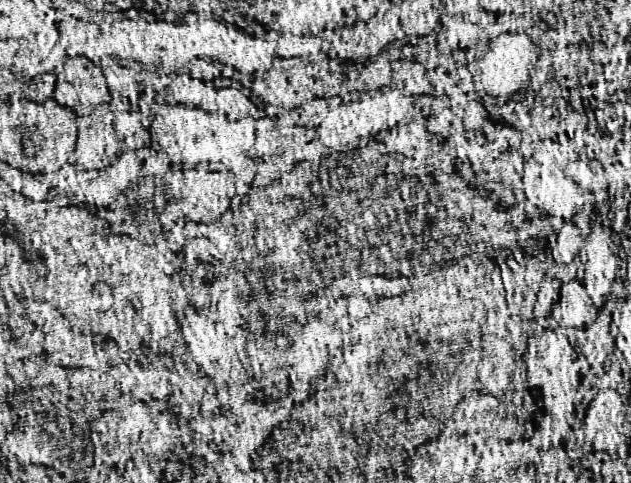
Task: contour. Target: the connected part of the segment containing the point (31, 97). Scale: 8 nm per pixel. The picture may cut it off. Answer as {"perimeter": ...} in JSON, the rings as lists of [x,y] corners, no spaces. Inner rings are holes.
{"perimeter":[[[45,72],[45,74],[39,74],[37,78],[31,80],[29,84],[29,90],[27,90],[27,100],[29,102],[41,102],[41,100],[47,100],[53,92],[53,84],[55,84],[55,76]]]}

